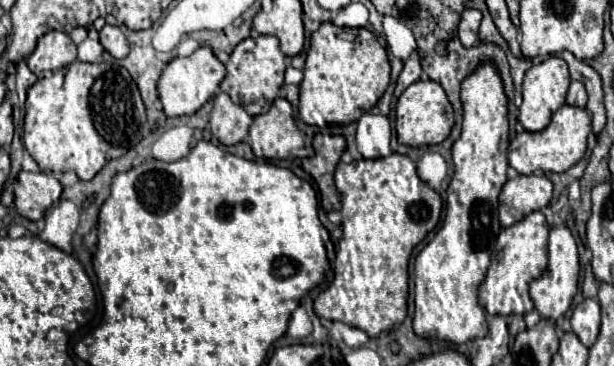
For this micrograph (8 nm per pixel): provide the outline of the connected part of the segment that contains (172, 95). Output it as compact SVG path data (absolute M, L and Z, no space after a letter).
M199 47L189 57L175 57L165 71L161 73L161 79L157 83L159 99L163 103L163 111L167 117L181 117L181 115L193 115L197 113L217 91L219 83L227 75L225 65L213 55L209 47Z

